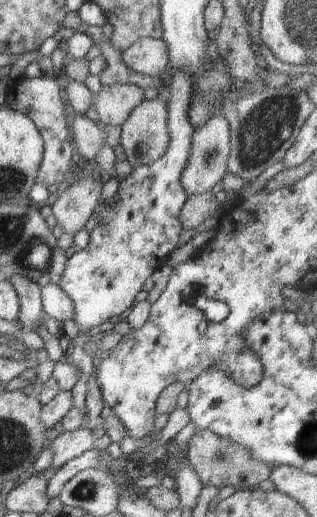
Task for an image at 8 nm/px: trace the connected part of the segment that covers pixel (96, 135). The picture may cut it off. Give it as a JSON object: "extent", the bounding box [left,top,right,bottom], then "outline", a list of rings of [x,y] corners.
{"extent":[69,115,106,163],"outline":[[[76,115],[69,129],[73,146],[77,147],[77,151],[92,163],[106,142],[102,128],[89,120],[87,116]]]}

